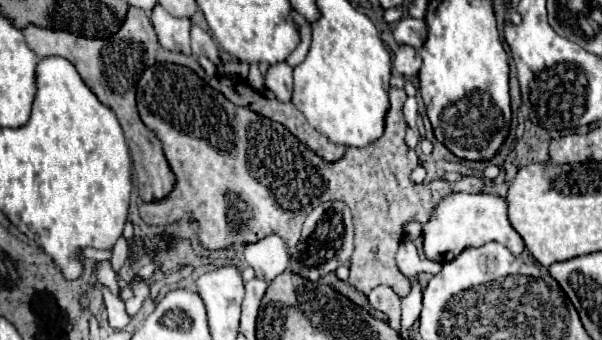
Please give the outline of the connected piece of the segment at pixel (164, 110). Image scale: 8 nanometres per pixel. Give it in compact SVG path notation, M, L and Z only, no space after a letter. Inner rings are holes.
M154 64L152 68L148 68L144 86L138 86L136 100L142 122L162 142L168 166L176 176L176 186L166 198L140 204L140 216L144 222L152 226L168 226L182 218L194 218L200 226L200 242L210 250L260 240L268 236L268 232L280 232L286 244L294 248L300 240L300 228L310 210L314 210L324 200L342 200L350 206L356 224L348 284L364 294L370 294L372 288L386 284L400 298L408 296L410 282L398 270L394 260L398 244L404 238L404 226L408 222L428 222L432 208L448 192L482 192L484 186L482 178L478 176L462 176L456 182L434 180L428 184L414 184L410 180L410 172L416 168L418 158L416 152L404 142L406 120L402 114L402 106L406 102L406 92L402 88L390 88L390 110L384 118L384 134L366 148L346 148L344 156L334 162L326 162L322 156L312 152L282 124L250 108L232 104L222 92L212 90L210 84L206 84L194 70L186 66Z

